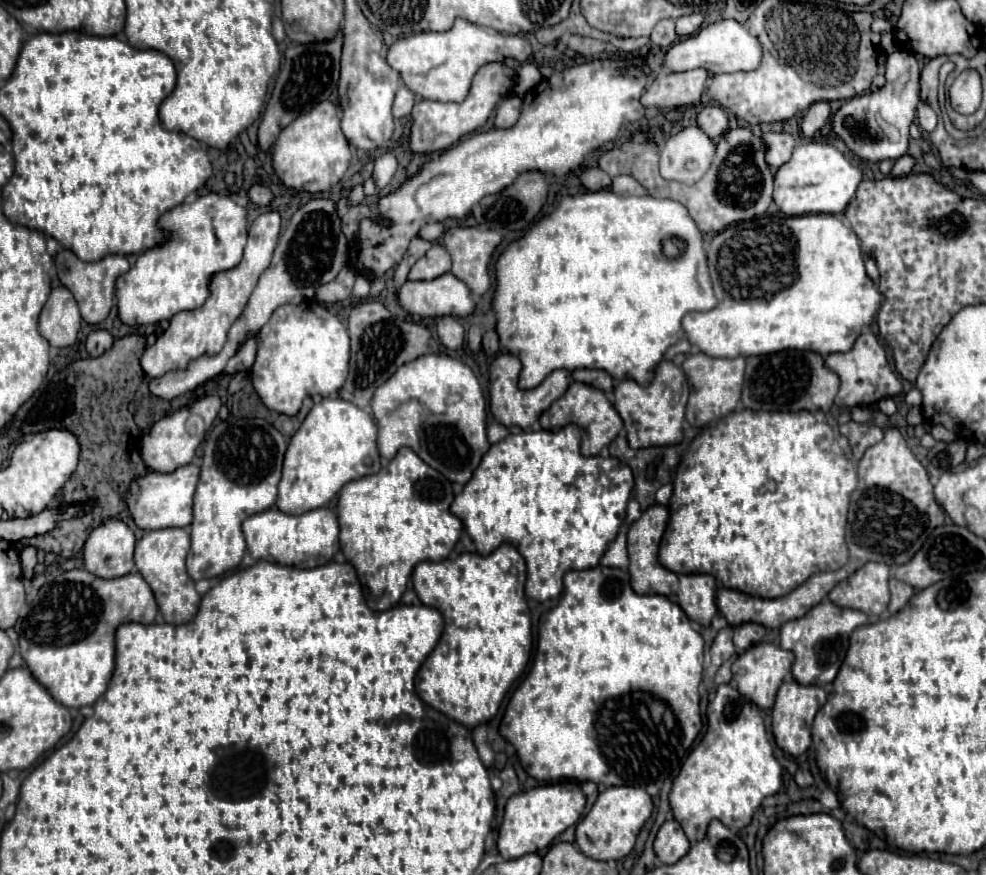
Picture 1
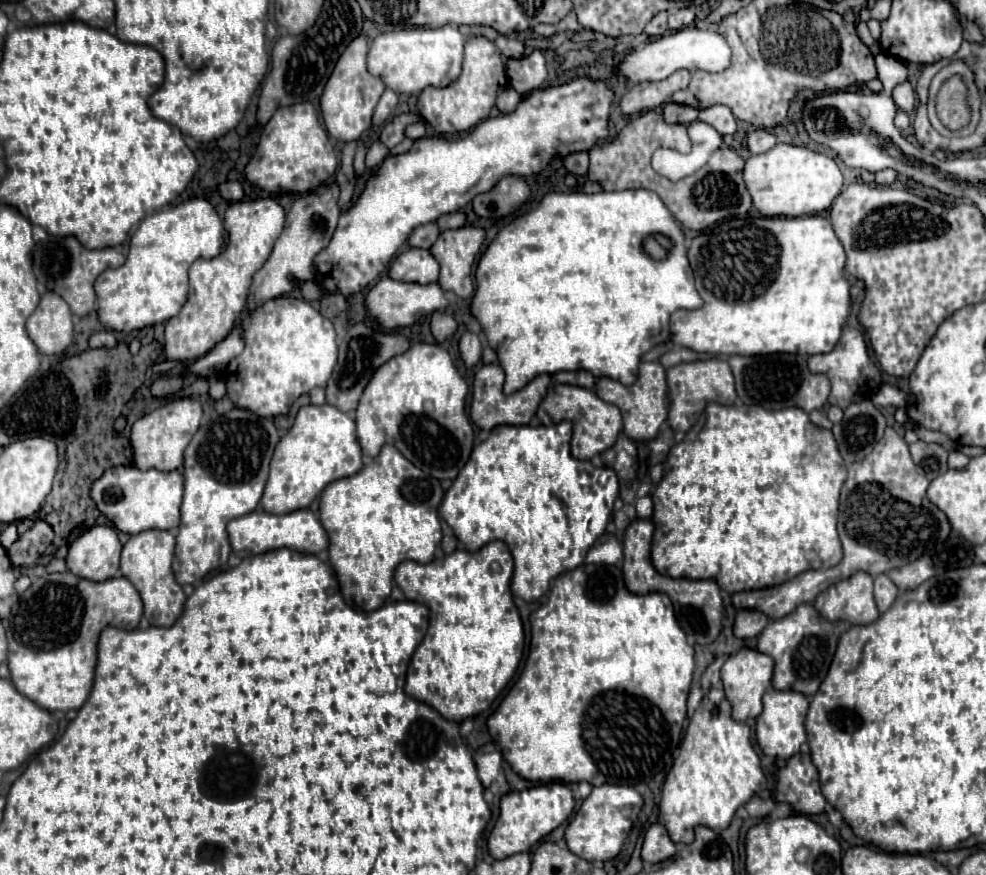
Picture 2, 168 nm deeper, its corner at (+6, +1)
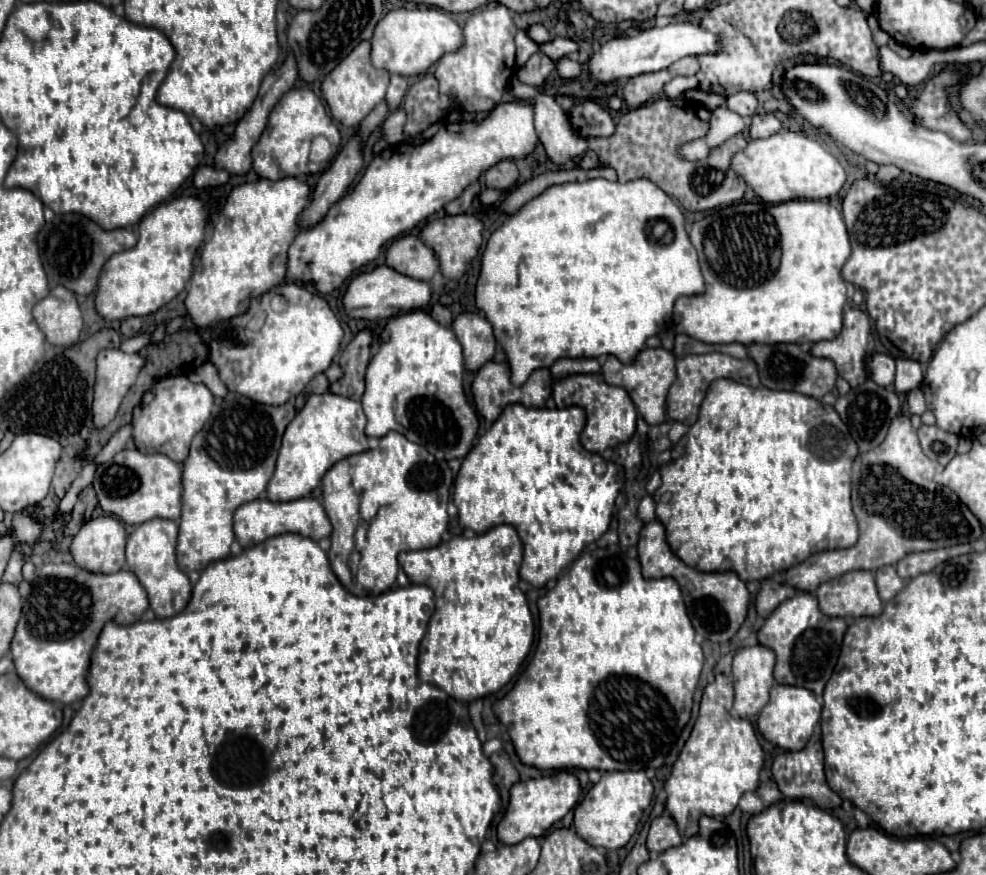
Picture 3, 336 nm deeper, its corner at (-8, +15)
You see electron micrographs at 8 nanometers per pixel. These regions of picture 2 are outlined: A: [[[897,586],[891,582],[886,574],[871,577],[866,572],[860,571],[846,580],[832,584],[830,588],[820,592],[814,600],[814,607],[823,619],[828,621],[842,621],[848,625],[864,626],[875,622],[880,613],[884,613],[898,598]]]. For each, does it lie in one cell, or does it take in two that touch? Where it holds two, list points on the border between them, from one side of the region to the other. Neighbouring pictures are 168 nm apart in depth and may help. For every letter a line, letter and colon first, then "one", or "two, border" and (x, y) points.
A: two, border (874, 577), (872, 580), (872, 596), (876, 608), (880, 612)

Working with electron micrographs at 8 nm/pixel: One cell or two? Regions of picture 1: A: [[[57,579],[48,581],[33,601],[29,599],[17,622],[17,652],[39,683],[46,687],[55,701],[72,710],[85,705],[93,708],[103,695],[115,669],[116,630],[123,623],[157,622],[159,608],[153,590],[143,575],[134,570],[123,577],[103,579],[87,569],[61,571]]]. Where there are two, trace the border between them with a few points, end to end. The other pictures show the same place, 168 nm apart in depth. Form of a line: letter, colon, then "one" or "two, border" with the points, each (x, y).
A: one

